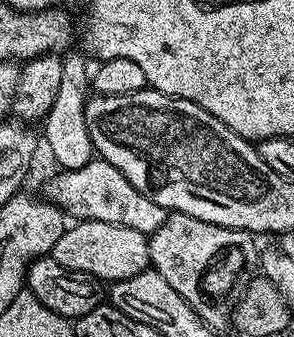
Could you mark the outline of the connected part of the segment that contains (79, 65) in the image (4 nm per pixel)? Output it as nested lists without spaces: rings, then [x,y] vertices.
[[[85,53],[69,54],[62,58],[60,92],[56,92],[56,101],[44,119],[44,146],[50,149],[51,156],[59,162],[62,170],[79,170],[88,165],[96,154],[86,123],[86,99],[92,90],[92,74],[89,69],[86,71]]]

